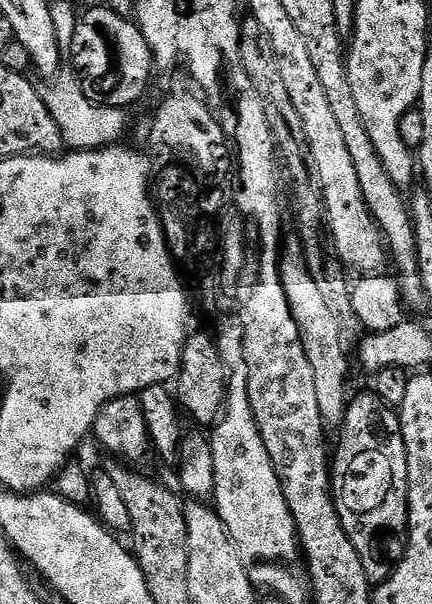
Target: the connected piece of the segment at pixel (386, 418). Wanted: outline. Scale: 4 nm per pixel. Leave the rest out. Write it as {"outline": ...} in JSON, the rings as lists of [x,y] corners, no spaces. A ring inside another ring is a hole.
{"outline":[[[372,393],[366,395],[353,395],[348,407],[345,408],[345,416],[341,422],[337,435],[337,451],[331,455],[331,490],[333,501],[337,504],[337,512],[341,518],[343,529],[347,537],[351,537],[351,545],[355,545],[355,553],[359,553],[359,561],[363,561],[363,573],[369,578],[370,584],[380,585],[392,577],[394,569],[401,563],[405,556],[405,547],[409,543],[409,474],[407,473],[407,445],[403,441],[401,432],[401,416],[394,408],[388,407],[379,396]]]}

